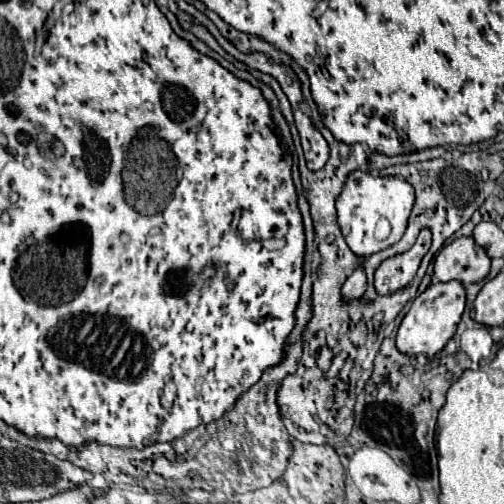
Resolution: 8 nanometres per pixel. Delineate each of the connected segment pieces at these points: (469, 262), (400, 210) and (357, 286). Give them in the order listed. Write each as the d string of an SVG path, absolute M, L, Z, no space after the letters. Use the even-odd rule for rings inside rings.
M459 237L445 245L435 257L435 277L439 281L459 279L463 285L479 283L489 275L491 259L473 237Z
M367 171L349 173L343 191L335 201L337 222L349 249L357 257L369 257L397 243L407 229L413 203L415 203L415 189L401 177L373 177ZM379 219L387 219L391 223L391 233L383 241L375 239L375 225Z
M357 267L352 275L347 278L341 293L345 299L359 299L367 288L367 278L363 267Z

